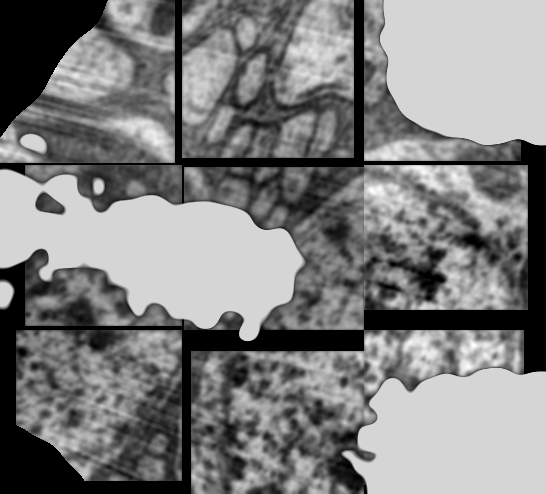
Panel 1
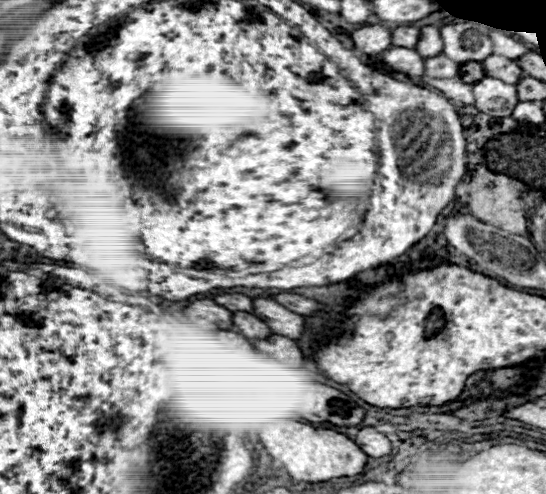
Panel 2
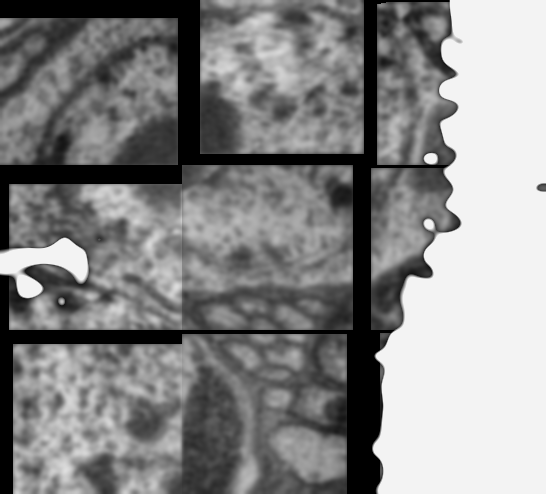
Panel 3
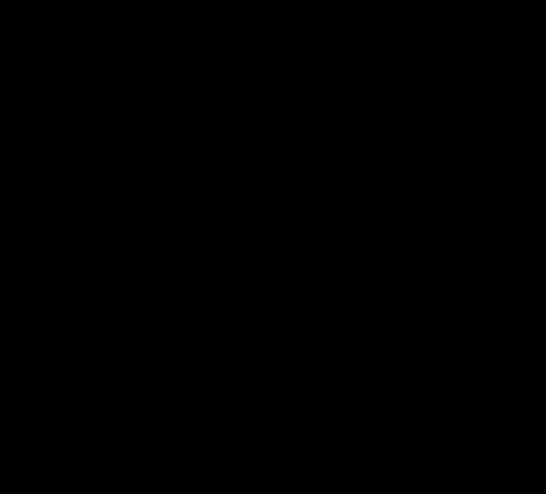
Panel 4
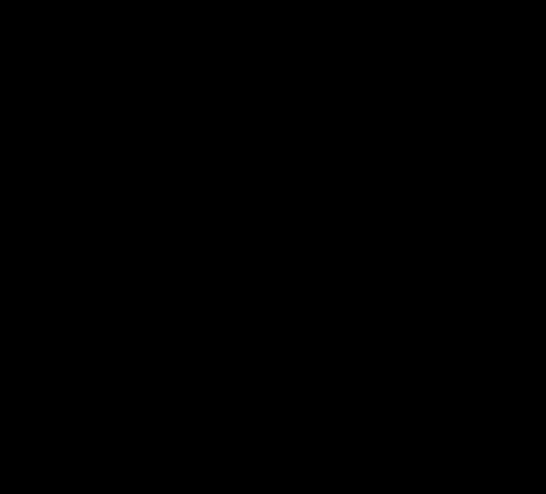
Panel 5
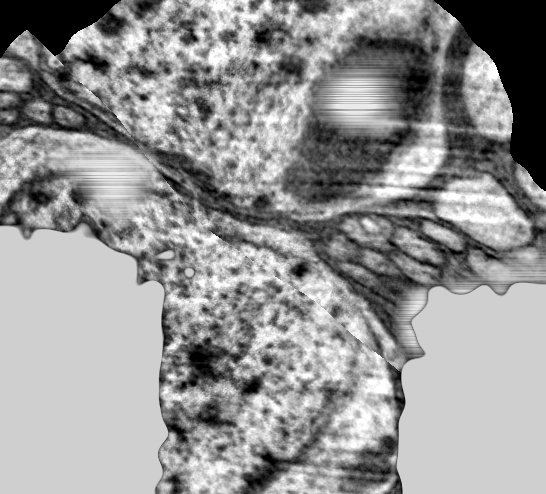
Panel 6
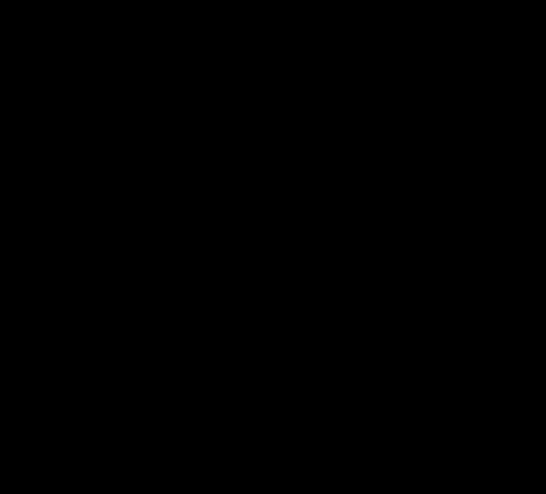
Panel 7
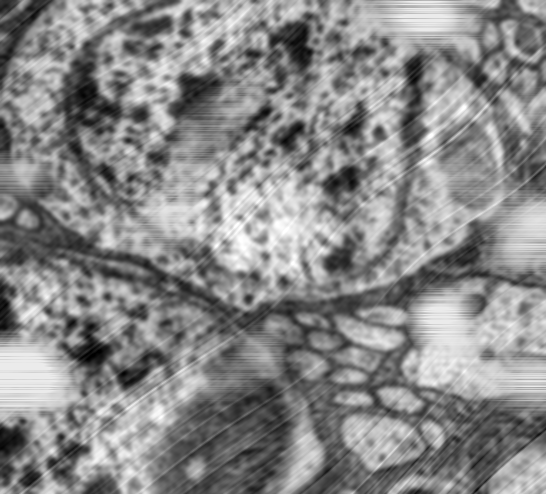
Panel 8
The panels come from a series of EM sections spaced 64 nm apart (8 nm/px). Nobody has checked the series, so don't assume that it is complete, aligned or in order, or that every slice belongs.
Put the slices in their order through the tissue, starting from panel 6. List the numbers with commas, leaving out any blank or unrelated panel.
6, 1, 8, 2, 3

